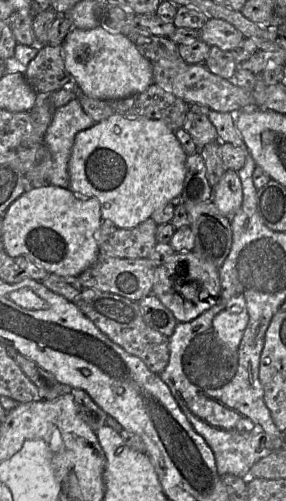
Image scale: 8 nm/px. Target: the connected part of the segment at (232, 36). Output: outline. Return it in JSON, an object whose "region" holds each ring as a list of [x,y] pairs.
{"region":[[[210,18],[200,30],[200,40],[210,47],[216,46],[223,51],[234,51],[242,43],[244,36],[230,23]]]}

